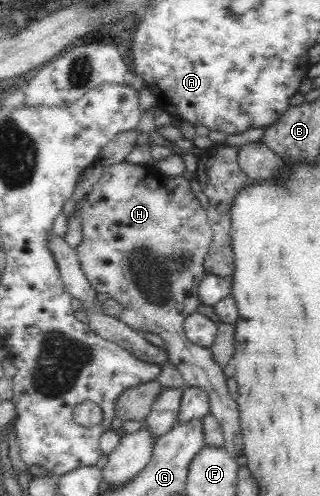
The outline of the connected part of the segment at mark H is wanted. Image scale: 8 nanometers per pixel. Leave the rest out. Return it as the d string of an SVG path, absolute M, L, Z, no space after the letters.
M125 161L104 166L101 177L93 185L82 203L82 239L75 247L81 269L96 293L107 293L117 301L120 314L116 317L133 331L160 335L167 343L168 358L179 369L186 386L198 387L209 396L210 412L221 424L224 448L240 466L247 466L238 405L227 390L223 369L217 365L210 348L191 343L184 332L184 319L196 311L199 303L199 285L206 274L203 262L212 240L206 210L183 175L161 173L154 164L131 164Z

